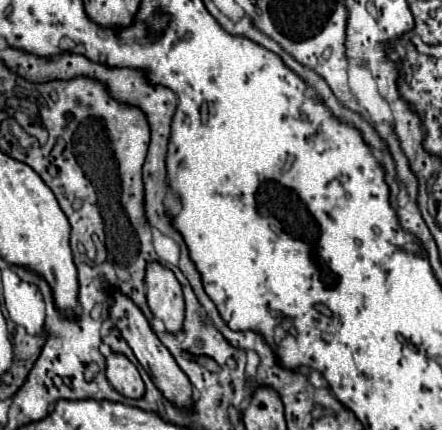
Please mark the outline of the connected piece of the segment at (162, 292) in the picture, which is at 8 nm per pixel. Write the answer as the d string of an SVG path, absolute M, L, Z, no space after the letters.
M153 261L145 273L147 301L155 317L159 317L167 331L179 333L183 325L183 291L171 269Z

